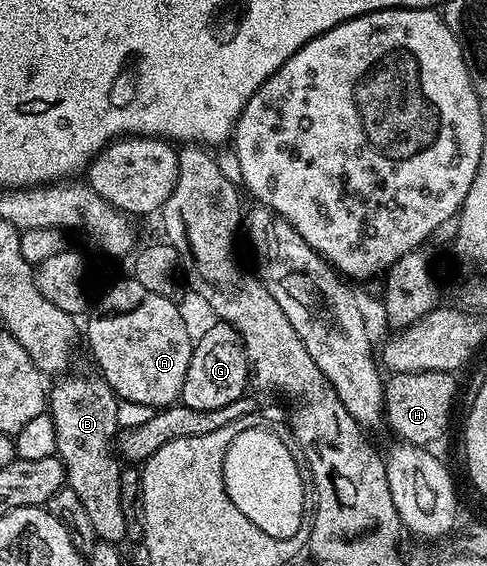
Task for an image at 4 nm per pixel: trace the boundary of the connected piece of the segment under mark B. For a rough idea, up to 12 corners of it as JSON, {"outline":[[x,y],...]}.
{"outline":[[100,376],[47,393],[56,456],[97,541],[124,542],[119,398]]}

